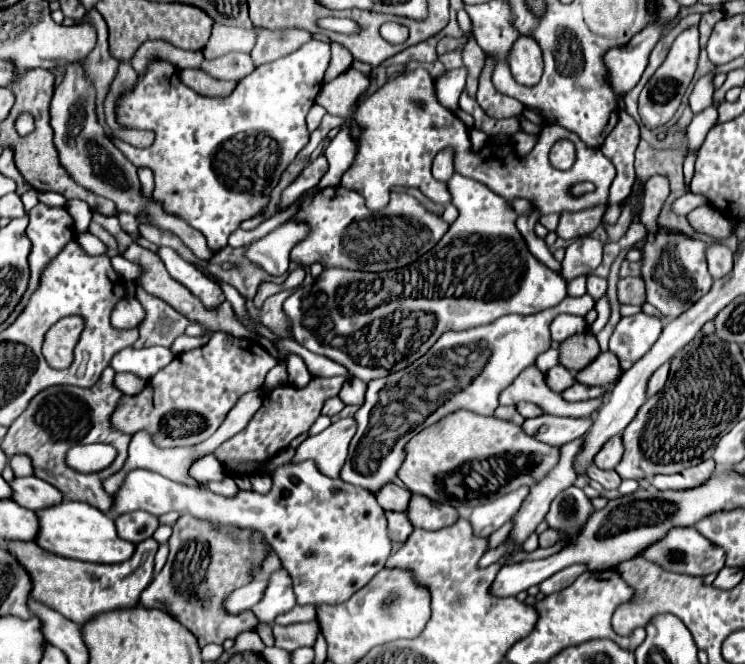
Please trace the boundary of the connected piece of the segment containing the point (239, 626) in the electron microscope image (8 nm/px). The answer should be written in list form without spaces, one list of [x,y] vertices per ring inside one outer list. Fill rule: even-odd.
[[[185,514],[173,524],[167,564],[143,590],[141,604],[173,616],[197,636],[201,646],[209,642],[223,644],[227,638],[255,630],[257,618],[251,610],[229,614],[223,610],[223,600],[233,590],[257,580],[267,556],[269,544],[257,530],[249,530],[247,538],[237,538],[233,530],[219,528],[207,520],[197,520],[195,516]]]

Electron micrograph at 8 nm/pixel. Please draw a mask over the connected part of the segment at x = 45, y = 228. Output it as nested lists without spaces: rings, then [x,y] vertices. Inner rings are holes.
[[[37,204],[29,212],[27,236],[31,240],[31,280],[25,300],[31,298],[35,288],[39,288],[43,270],[53,262],[53,258],[75,238],[73,218],[65,208],[51,208]]]

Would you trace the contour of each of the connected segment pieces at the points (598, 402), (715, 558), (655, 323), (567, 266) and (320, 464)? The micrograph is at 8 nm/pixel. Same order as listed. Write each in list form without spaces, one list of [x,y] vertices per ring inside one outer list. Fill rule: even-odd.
[[[527,368],[527,372],[521,372],[511,386],[507,386],[501,396],[499,404],[519,404],[519,402],[533,402],[539,408],[545,410],[545,414],[553,416],[569,416],[569,418],[589,418],[599,412],[605,398],[593,398],[585,402],[567,402],[563,396],[553,392],[545,376],[537,368]]]
[[[693,526],[671,528],[661,540],[647,546],[639,556],[645,560],[651,560],[653,564],[659,564],[667,572],[677,572],[677,574],[687,574],[687,576],[717,574],[725,564],[725,552],[719,546],[711,544],[707,538],[703,538]]]
[[[643,312],[621,318],[611,334],[609,350],[619,358],[621,368],[629,370],[655,344],[661,330],[661,320]]]
[[[583,236],[573,240],[573,244],[565,250],[565,260],[561,262],[561,276],[571,282],[577,276],[589,276],[599,264],[603,256],[603,246],[599,240]]]
[[[343,418],[331,424],[317,436],[309,436],[295,452],[293,464],[313,460],[315,466],[329,478],[339,478],[347,458],[347,446],[355,434],[355,420]]]

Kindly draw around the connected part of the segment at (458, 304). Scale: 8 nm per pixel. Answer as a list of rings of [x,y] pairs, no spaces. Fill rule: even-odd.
[[[457,172],[447,186],[453,196],[453,206],[459,210],[459,218],[431,252],[405,268],[389,272],[325,268],[311,286],[299,286],[289,300],[283,302],[283,310],[291,320],[291,334],[301,346],[343,364],[351,376],[369,382],[409,366],[449,330],[469,330],[491,324],[505,314],[535,314],[541,308],[539,304],[553,306],[553,302],[561,302],[567,296],[567,282],[527,250],[525,240],[515,228],[517,214],[501,196],[491,192],[485,184],[463,178]],[[377,294],[387,294],[379,306],[373,302]]]

